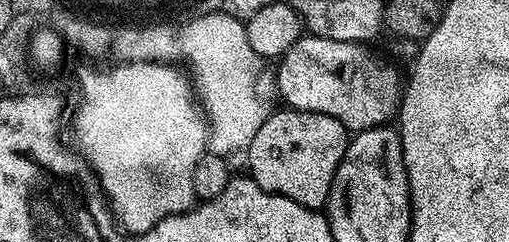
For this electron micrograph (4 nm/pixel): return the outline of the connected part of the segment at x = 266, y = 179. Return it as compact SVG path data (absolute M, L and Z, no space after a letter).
M282 108L268 113L265 124L245 151L249 177L262 190L285 196L310 210L322 211L333 184L333 176L347 151L349 132L341 120L317 112Z

